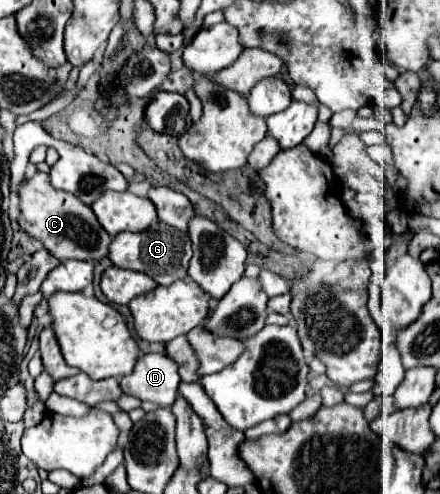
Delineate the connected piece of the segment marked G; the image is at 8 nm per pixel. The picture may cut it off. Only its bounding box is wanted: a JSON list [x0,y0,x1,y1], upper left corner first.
[108,225,192,285]

